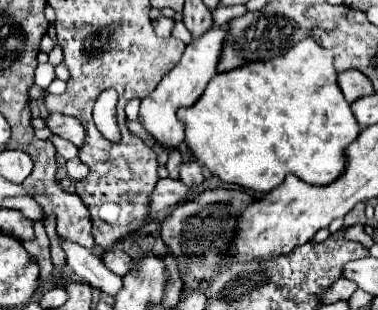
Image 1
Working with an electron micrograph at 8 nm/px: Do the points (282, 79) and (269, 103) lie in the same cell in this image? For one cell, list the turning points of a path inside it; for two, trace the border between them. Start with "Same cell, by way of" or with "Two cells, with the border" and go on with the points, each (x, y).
Same cell, by way of (271, 104)

